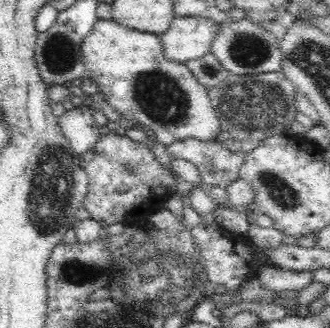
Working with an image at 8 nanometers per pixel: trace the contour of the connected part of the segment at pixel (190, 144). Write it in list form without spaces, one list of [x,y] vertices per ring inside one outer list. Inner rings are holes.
[[[185,137],[166,146],[172,157],[183,157],[193,163],[207,185],[226,188],[233,179],[238,177],[245,154],[232,153],[219,142],[201,141],[194,137]]]

